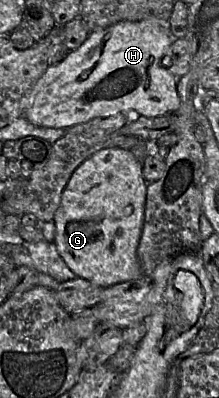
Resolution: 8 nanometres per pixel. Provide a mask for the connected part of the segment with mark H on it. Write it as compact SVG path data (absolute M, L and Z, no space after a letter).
M144 19L121 21L104 29L91 31L84 43L70 51L60 63L48 66L37 81L24 116L33 125L48 128L69 128L95 117L136 111L142 116L158 117L175 113L180 107L178 79L162 66L163 55L176 39L169 21Z

